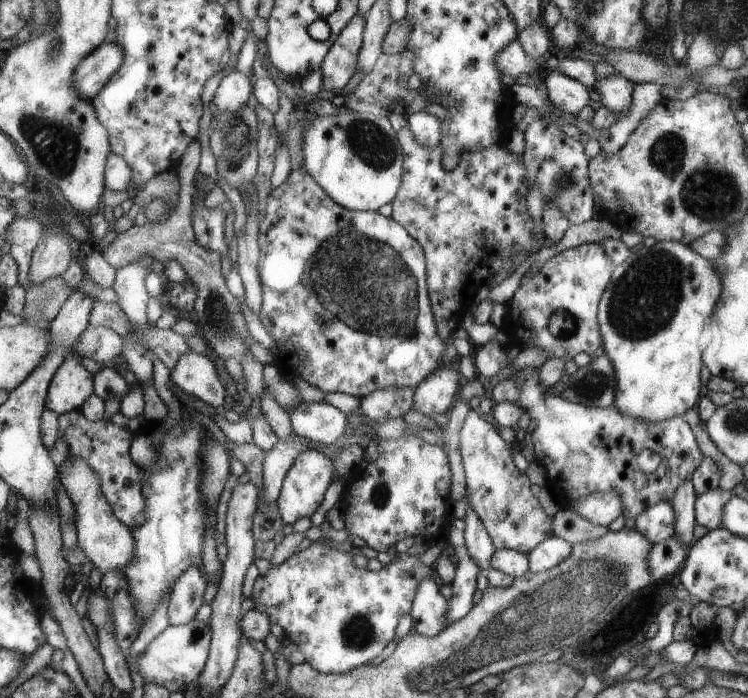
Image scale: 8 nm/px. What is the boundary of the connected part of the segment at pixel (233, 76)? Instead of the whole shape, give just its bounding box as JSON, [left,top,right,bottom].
[211,70,251,112]

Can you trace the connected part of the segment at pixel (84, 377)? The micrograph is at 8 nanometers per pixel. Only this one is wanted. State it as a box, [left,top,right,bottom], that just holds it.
[44,355,93,416]

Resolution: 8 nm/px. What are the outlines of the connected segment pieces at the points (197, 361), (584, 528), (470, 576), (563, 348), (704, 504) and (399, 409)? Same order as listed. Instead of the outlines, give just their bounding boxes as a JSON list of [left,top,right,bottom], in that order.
[[169,352,224,408],[551,507,608,545],[446,518,480,626],[502,243,611,361],[695,489,732,531],[360,387,413,425]]

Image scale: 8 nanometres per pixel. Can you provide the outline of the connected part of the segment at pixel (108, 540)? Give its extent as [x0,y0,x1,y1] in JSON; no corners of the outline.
[59,459,134,574]

